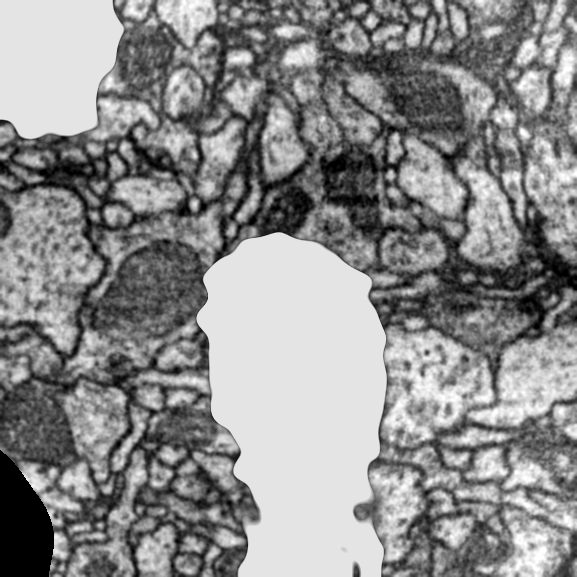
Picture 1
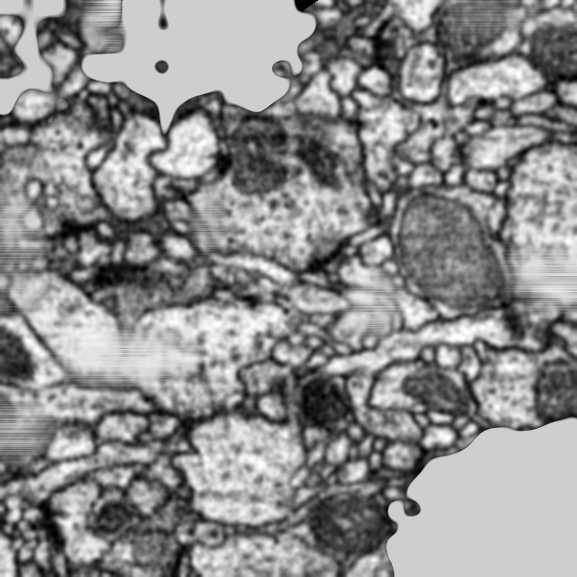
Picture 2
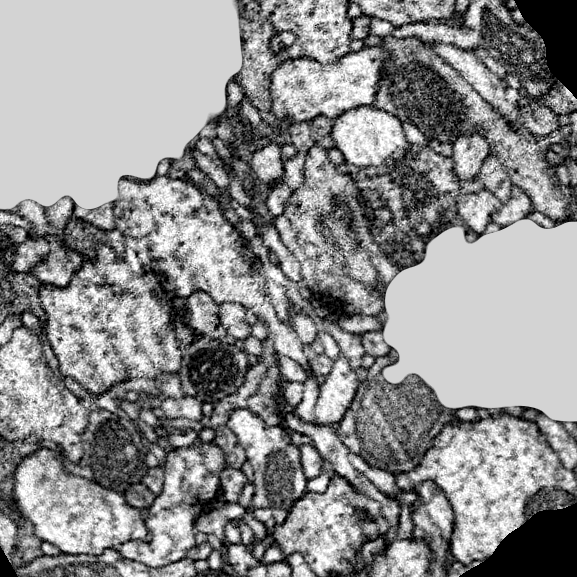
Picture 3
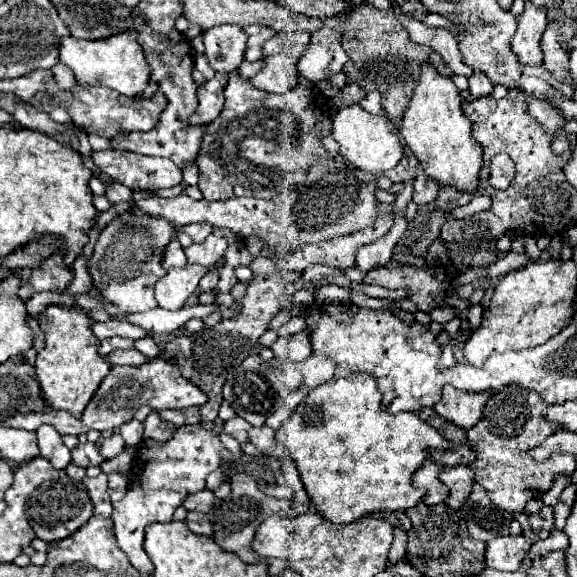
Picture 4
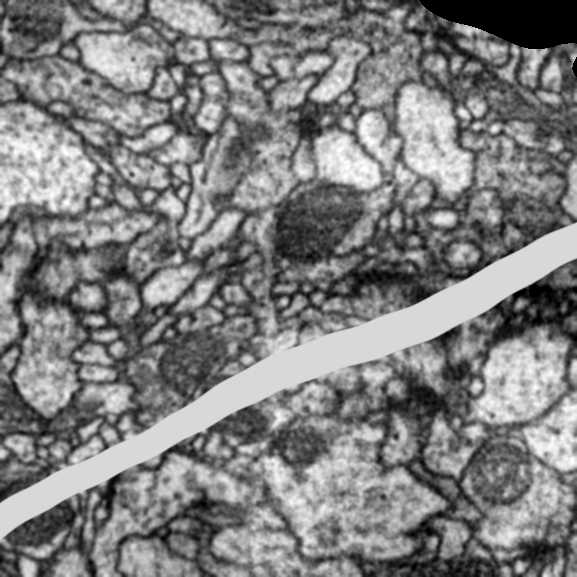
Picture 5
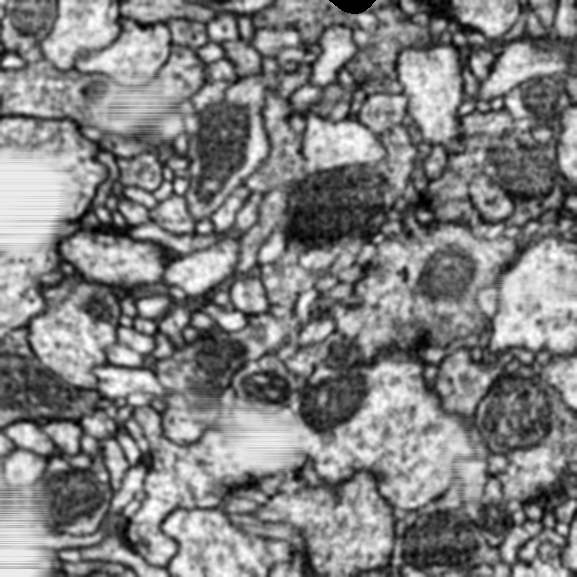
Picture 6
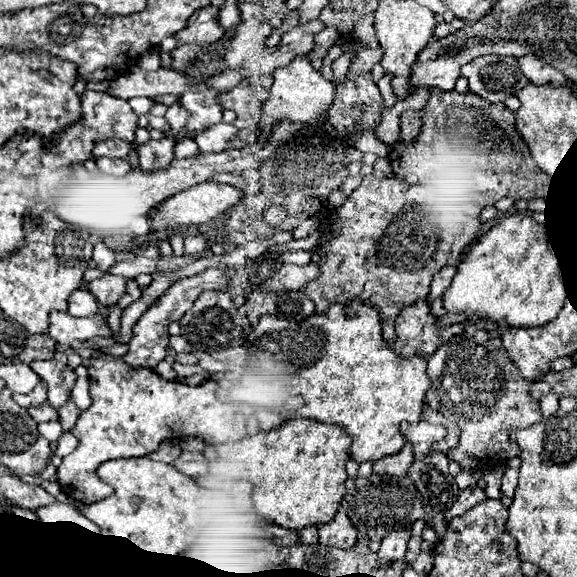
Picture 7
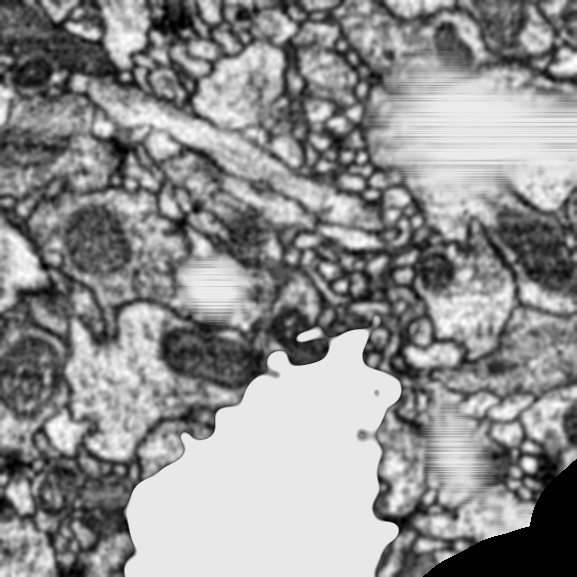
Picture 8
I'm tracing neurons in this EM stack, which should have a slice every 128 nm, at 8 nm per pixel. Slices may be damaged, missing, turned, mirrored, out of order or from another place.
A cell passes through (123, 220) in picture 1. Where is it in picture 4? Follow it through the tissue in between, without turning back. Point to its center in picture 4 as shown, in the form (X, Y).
(117, 193)

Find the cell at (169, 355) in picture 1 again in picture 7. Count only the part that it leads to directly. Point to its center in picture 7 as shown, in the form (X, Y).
(199, 204)

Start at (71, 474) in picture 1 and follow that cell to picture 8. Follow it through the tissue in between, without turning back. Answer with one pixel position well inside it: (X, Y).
(475, 407)

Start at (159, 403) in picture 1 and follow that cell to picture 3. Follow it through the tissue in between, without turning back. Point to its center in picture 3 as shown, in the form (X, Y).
(311, 464)

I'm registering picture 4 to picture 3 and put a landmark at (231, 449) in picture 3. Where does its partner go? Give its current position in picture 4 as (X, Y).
(178, 418)

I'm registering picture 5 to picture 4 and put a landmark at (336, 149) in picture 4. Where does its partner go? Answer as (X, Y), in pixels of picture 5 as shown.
(324, 172)

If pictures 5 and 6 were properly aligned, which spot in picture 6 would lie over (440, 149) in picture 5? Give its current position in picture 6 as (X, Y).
(446, 125)

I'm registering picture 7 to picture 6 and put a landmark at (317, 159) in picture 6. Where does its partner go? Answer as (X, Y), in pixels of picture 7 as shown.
(291, 112)

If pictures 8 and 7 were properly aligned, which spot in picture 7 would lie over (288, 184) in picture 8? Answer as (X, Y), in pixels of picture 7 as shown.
(226, 165)

